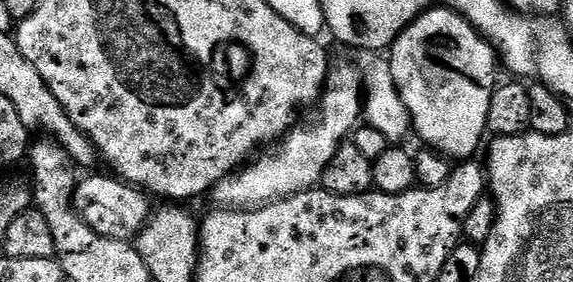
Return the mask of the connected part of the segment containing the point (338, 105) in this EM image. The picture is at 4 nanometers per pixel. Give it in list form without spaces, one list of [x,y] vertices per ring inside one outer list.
[[[334,64],[329,70],[319,108],[313,121],[302,120],[268,151],[254,156],[244,167],[222,179],[211,191],[212,204],[223,209],[257,209],[320,186],[321,176],[335,157],[337,146],[347,140],[362,120],[362,74],[345,65]]]

